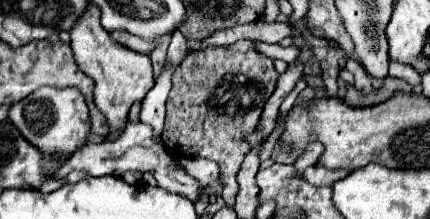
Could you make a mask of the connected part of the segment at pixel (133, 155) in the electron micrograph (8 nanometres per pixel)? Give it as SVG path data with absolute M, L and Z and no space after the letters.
M127 121L125 131L121 133L121 137L113 139L113 141L103 141L103 143L91 143L87 141L85 145L81 145L81 149L77 149L77 153L73 153L73 157L65 157L65 161L57 161L57 173L53 173L55 181L65 179L73 169L85 169L89 175L93 177L101 177L101 175L123 175L125 171L153 171L157 185L161 189L169 189L171 193L179 193L189 197L191 201L197 199L201 187L197 185L197 181L193 181L183 169L177 169L171 165L173 157L169 153L165 153L165 147L153 141L153 129L145 123L133 123Z

